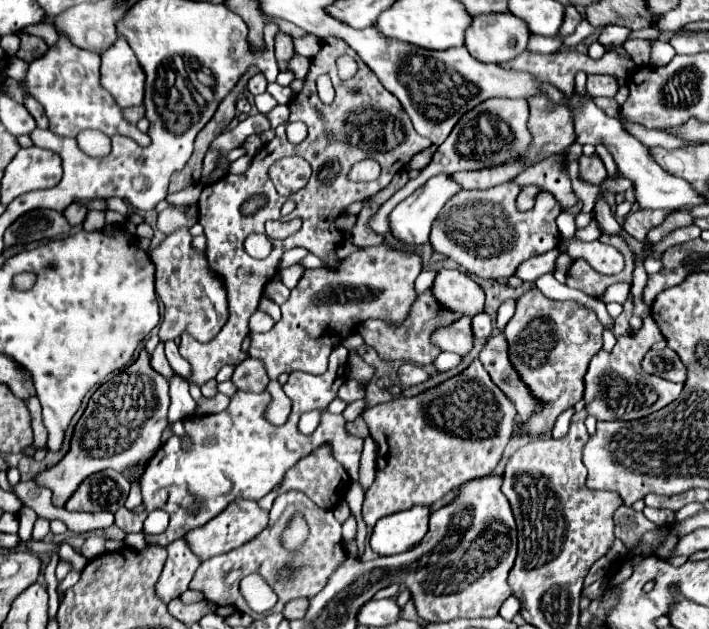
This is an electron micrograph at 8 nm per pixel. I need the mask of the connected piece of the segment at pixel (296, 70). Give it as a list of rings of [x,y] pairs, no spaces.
[[[294,53],[294,55],[286,61],[286,65],[288,65],[288,71],[294,73],[296,79],[304,79],[306,73],[308,73],[308,59],[306,59],[304,55],[300,55],[300,53]]]

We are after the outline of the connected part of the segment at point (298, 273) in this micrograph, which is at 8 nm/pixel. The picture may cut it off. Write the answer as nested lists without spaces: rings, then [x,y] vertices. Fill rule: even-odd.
[[[302,265],[284,267],[284,269],[280,269],[280,279],[282,279],[282,283],[284,283],[286,287],[292,289],[292,287],[298,283],[298,279],[302,277],[302,273],[304,273],[304,267],[302,267]]]

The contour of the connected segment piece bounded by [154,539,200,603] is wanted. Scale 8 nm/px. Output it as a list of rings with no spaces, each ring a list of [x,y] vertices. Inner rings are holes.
[[[184,539],[172,541],[168,547],[168,559],[154,587],[156,597],[164,603],[170,603],[172,599],[180,597],[188,589],[188,583],[198,565],[200,559],[188,549]]]

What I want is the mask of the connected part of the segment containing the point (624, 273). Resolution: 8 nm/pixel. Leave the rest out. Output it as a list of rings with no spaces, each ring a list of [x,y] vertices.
[[[600,235],[598,241],[608,243],[612,247],[616,247],[624,259],[626,259],[626,267],[618,273],[618,275],[600,275],[598,271],[594,271],[584,259],[576,259],[574,265],[570,267],[568,275],[566,275],[566,285],[571,288],[580,289],[592,297],[600,297],[608,285],[618,283],[618,281],[632,281],[632,271],[634,271],[634,261],[632,261],[632,251],[626,247],[626,243],[620,237],[608,237],[608,235]]]

